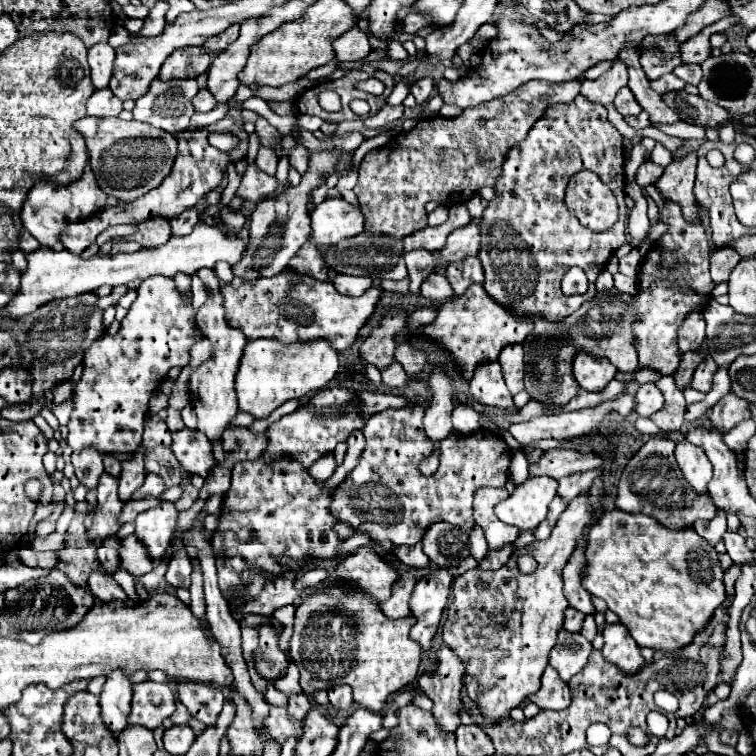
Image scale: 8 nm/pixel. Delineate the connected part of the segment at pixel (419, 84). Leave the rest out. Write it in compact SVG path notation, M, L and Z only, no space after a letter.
M425 76L411 85L411 93L417 104L422 105L431 98L434 86L435 81L432 76Z

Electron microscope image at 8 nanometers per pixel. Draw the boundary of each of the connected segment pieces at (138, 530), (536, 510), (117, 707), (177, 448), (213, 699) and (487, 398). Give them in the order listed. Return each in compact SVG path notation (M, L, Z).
M161 502L135 518L135 534L145 550L149 550L151 560L161 560L165 550L171 546L177 516L179 512L173 502Z
M529 478L525 484L517 486L517 490L507 500L495 506L495 514L509 526L517 526L519 530L535 530L545 520L555 494L555 478Z
M121 670L109 674L103 692L99 696L99 706L101 706L101 722L105 722L113 738L119 738L121 730L125 730L127 726L131 706L131 682Z
M183 428L175 432L171 450L189 474L197 474L201 478L205 478L205 474L209 474L209 470L217 464L209 438L205 438L199 430Z
M179 682L177 696L181 704L191 712L193 718L201 720L205 726L215 726L217 716L225 702L223 690L219 686L197 684L197 682Z
M499 362L483 364L475 370L471 382L469 382L469 394L475 402L483 406L495 406L495 408L513 408L513 396L509 394L501 366Z

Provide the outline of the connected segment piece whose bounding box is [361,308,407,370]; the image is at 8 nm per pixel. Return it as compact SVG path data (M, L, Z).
M395 308L387 312L387 318L381 320L381 326L373 330L373 334L361 344L361 356L377 366L379 370L383 370L385 366L389 366L393 362L393 354L397 348L395 342L395 332L403 330L407 322L407 316L403 310Z

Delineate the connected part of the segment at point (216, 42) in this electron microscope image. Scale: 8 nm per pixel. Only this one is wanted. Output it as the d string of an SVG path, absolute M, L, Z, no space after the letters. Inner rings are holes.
M233 24L227 30L223 30L221 34L215 34L213 38L207 38L205 44L203 44L203 50L221 52L221 50L225 50L225 46L229 46L231 42L237 40L237 34L239 34L239 24Z

